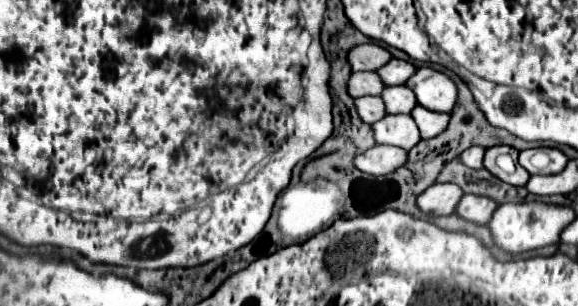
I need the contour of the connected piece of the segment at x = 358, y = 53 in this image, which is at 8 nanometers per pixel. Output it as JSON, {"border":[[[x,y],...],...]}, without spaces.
{"border":[[[357,45],[349,51],[353,71],[379,71],[387,61],[391,61],[391,53],[379,45]]]}

